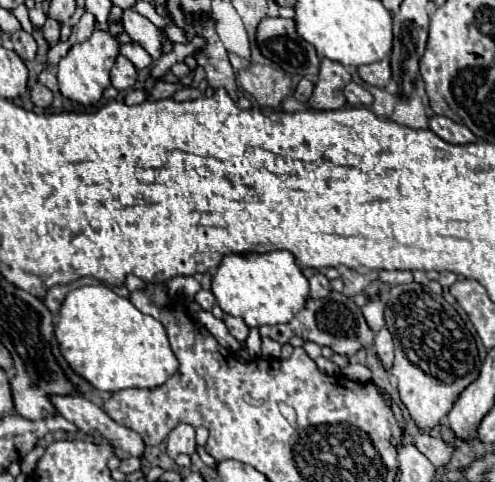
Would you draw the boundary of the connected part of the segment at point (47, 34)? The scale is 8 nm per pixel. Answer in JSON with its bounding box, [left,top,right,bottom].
[42,19,60,45]

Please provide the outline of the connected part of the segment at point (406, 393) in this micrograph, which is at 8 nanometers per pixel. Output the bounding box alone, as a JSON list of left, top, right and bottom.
[386,283,478,429]

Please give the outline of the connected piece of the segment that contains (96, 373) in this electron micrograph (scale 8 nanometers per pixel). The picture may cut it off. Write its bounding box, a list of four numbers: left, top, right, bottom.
[56,285,178,393]

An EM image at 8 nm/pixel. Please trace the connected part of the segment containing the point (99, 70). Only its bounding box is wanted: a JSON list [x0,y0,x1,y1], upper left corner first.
[58,21,122,105]

